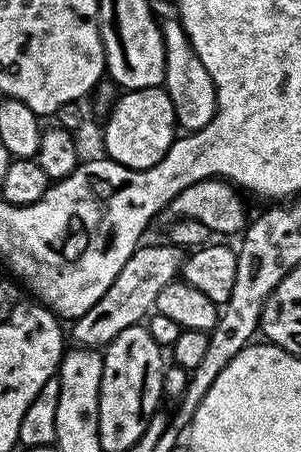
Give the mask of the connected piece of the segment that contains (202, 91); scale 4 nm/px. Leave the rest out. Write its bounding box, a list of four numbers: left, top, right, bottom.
[159,17,217,132]

